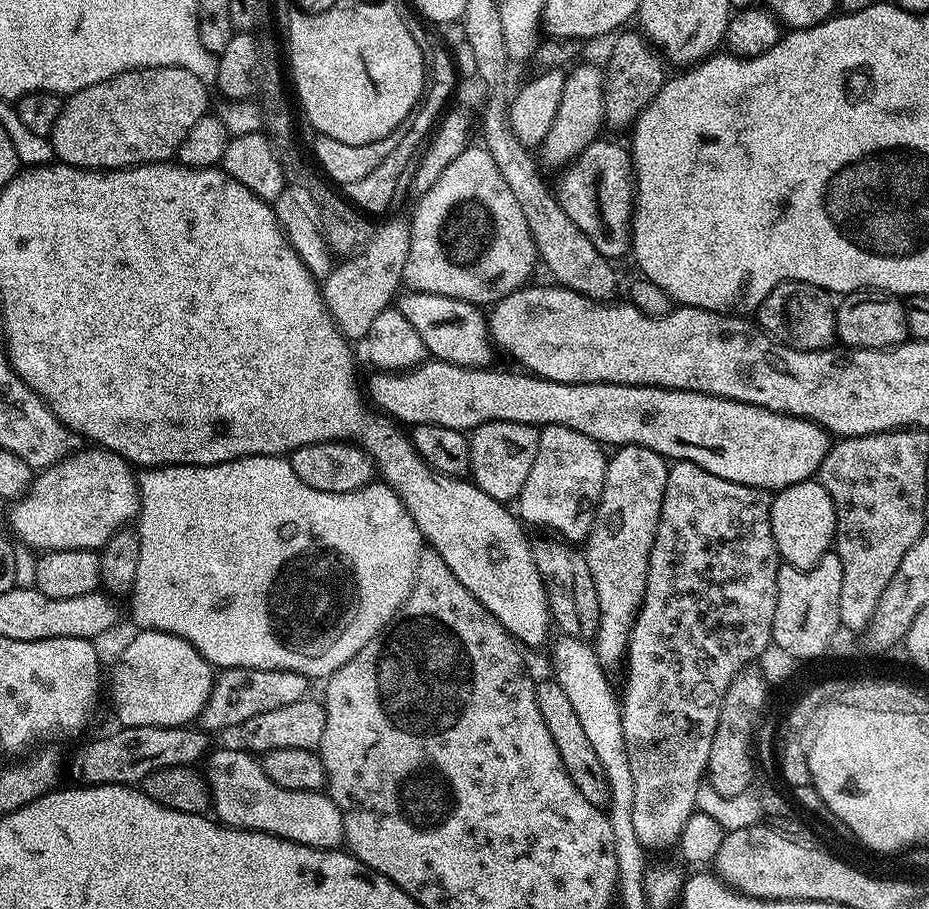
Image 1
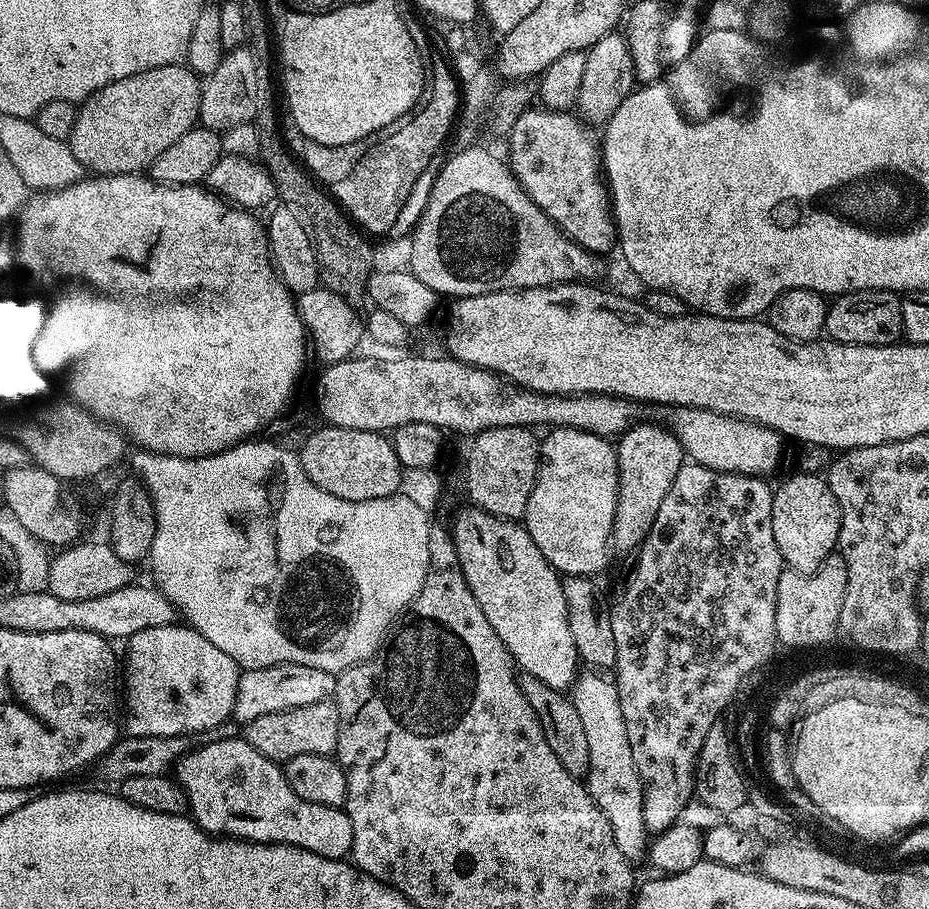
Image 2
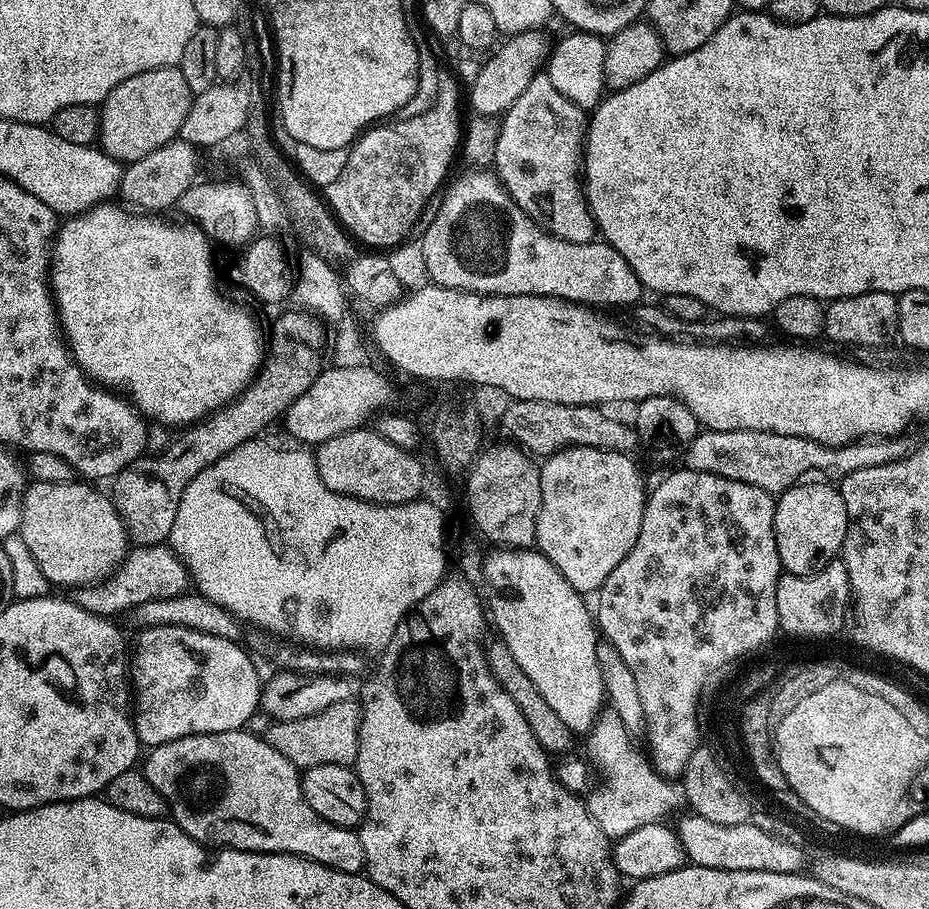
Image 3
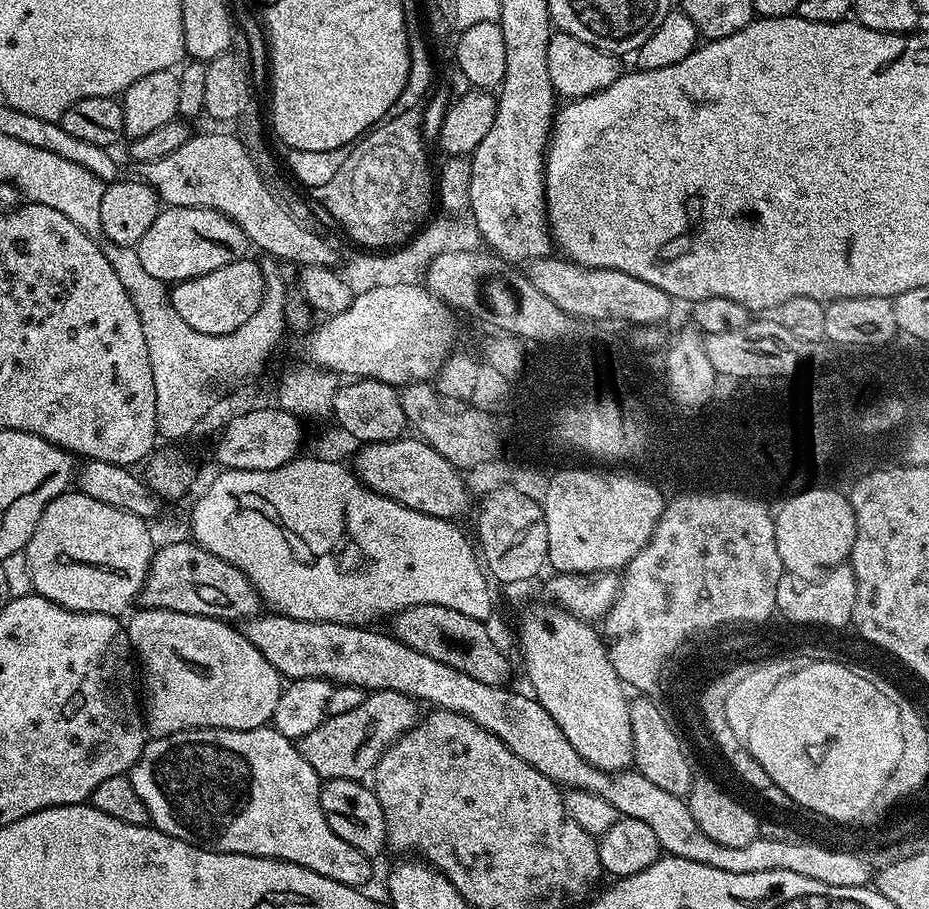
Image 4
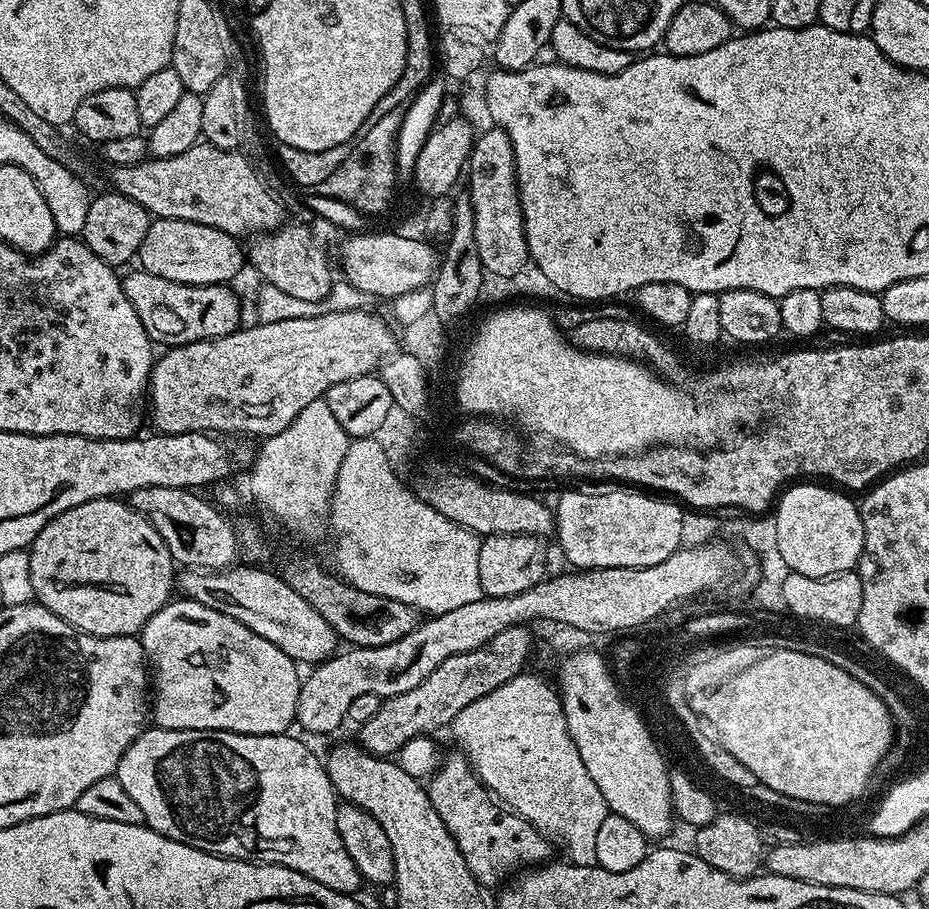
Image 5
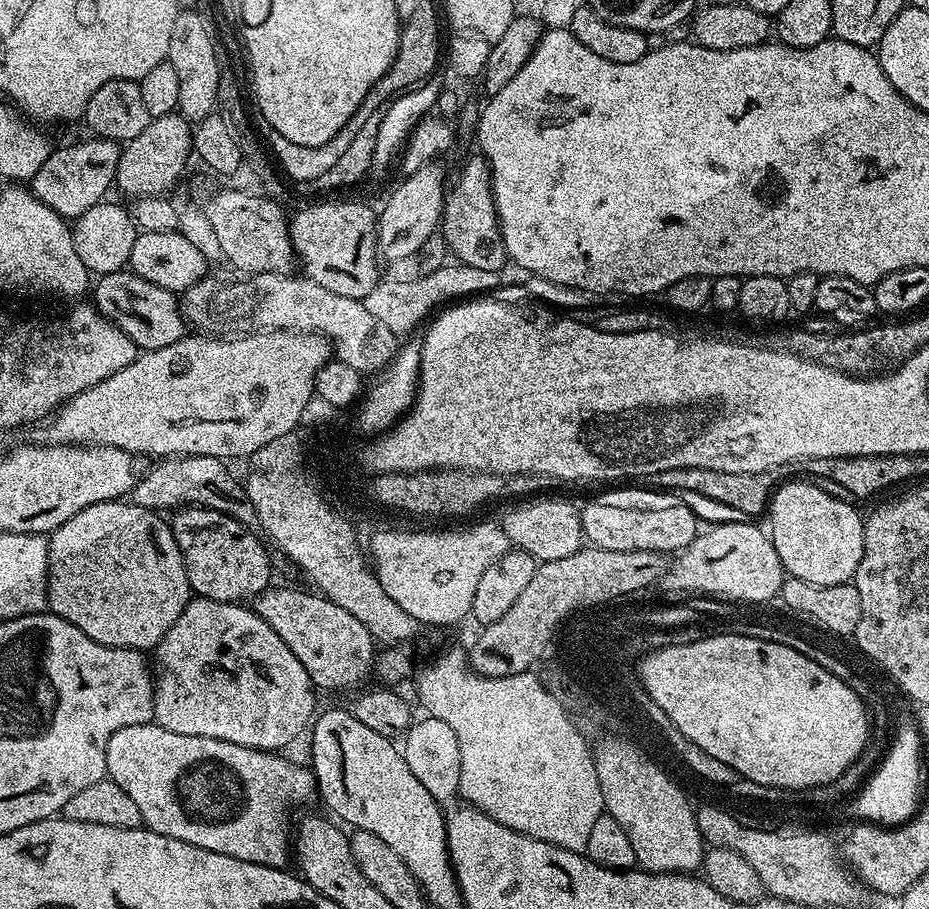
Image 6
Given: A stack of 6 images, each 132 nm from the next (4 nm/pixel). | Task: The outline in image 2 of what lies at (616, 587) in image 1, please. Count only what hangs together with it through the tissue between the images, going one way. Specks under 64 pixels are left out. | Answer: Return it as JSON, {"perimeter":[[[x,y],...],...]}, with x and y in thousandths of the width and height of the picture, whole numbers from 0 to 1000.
{"perimeter":[[[684,466],[666,481],[662,490],[667,543],[658,592],[662,602],[664,598],[667,603],[679,605],[688,604],[695,587],[700,587],[700,579],[704,579],[704,570],[708,570],[708,557],[713,557],[713,548],[717,548],[721,535],[726,535],[726,526],[738,508],[732,481],[722,470]]]}

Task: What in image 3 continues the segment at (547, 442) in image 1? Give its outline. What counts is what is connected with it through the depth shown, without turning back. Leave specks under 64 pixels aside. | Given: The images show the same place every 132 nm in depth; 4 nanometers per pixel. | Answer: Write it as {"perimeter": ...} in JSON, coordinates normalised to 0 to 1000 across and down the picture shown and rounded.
{"perimeter":[[[607,493],[580,512],[583,557],[576,602],[625,653],[645,652],[657,627],[687,596],[695,536],[682,507],[657,495]]]}

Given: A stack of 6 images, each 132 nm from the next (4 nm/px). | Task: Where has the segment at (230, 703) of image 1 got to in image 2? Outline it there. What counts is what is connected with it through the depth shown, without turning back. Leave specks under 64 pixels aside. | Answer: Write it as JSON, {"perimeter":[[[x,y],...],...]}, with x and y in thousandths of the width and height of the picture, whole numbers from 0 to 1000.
{"perimeter":[[[300,730],[268,735],[259,738],[250,788],[259,798],[265,798],[282,785],[299,785],[299,781],[316,781],[316,777],[334,777],[334,772],[357,770],[361,760],[362,744],[351,737],[338,737],[338,733]]]}

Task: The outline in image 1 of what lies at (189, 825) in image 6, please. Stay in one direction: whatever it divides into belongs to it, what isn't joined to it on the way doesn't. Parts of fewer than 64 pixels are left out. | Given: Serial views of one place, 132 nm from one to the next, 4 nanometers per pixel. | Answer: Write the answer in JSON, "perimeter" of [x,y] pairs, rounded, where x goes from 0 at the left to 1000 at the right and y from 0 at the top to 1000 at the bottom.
{"perimeter":[[[233,823],[222,836],[226,889],[229,894],[233,892],[230,898],[236,905],[247,911],[285,915],[335,933],[362,935],[370,928],[368,895],[356,876],[348,870],[326,871],[295,865],[286,856],[283,839],[272,828],[254,823]]]}

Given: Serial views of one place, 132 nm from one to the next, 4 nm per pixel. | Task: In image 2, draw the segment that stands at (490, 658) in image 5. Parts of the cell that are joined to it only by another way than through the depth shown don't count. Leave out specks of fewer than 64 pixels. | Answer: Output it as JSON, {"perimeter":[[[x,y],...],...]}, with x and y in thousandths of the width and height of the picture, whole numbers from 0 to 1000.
{"perimeter":[[[357,770],[334,772],[334,777],[316,777],[316,781],[299,781],[299,785],[282,785],[262,798],[260,810],[278,829],[298,838],[321,834],[321,829],[357,832],[364,821],[366,791]]]}

